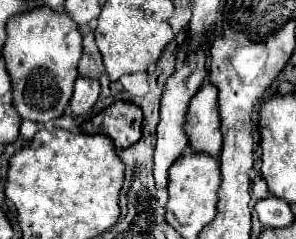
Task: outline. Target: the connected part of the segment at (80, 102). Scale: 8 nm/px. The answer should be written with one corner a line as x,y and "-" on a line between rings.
79,76
77,82
75,82
73,98
71,98
71,102
69,102
73,116
79,118
79,116
89,114
91,108
93,108
93,104
95,104
97,98
99,98
99,92
101,92
99,80
85,80
85,78

